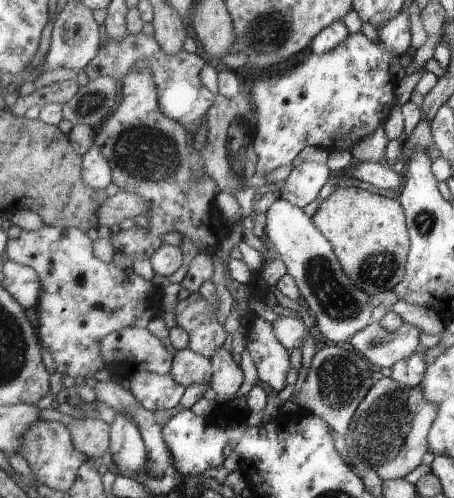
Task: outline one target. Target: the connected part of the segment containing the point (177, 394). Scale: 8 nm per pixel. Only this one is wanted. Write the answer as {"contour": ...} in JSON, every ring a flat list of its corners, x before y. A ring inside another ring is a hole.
{"contour":[[136,371,128,379,129,391,134,398,153,412,173,409,184,398,186,391,186,386,178,384,169,374]]}

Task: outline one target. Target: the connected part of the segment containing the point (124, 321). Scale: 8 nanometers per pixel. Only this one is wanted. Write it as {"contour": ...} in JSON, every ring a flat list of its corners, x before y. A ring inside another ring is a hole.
{"contour":[[42,225,38,230,22,231,18,238,8,239,3,258,33,268,40,277,40,304,34,308,38,317,38,336,41,336,42,346,52,354,56,370,74,379,77,376,93,376,105,368,101,342,108,333,124,327,146,329,149,322,162,312,162,288,144,280,132,269,123,270,113,262,106,264,96,258,92,241,85,231,76,227]]}

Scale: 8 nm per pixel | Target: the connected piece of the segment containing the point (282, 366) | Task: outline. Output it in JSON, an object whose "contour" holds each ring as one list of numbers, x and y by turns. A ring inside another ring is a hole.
{"contour":[[261,317,252,320,246,339,259,380,279,393,286,386,286,374,290,370,290,351,276,338,273,324]]}

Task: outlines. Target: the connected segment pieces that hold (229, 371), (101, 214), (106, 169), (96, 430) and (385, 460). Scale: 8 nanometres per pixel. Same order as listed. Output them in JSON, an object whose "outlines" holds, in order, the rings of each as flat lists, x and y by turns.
{"outlines":[[[224,346,214,353,210,362,213,370,210,384,216,391,217,404,233,400,243,381,240,365,236,364]],[[121,190,105,200,105,204,97,212,97,219,100,226,116,226,125,218,133,218,139,214,147,215,149,206,149,202,141,196]],[[92,145,82,157,82,178,93,189,105,189,112,182,111,166,98,145]],[[69,415,72,418,69,431,75,449,88,459,102,458,109,448,110,425,102,419]],[[383,377,372,385,356,407,345,435,347,453,344,460,359,477,373,470,383,482,404,479,428,452,428,430,436,418,437,408,423,399,422,388,405,387,390,377]]]}

